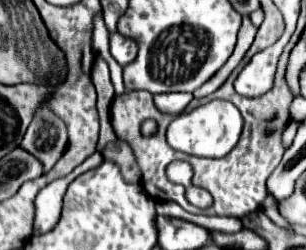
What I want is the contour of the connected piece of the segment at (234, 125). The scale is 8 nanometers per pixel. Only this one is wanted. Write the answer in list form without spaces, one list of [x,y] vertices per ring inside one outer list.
[[[211,101],[207,105],[195,107],[189,113],[177,115],[167,127],[167,143],[183,153],[197,157],[225,157],[239,141],[243,129],[241,111],[229,101]]]

